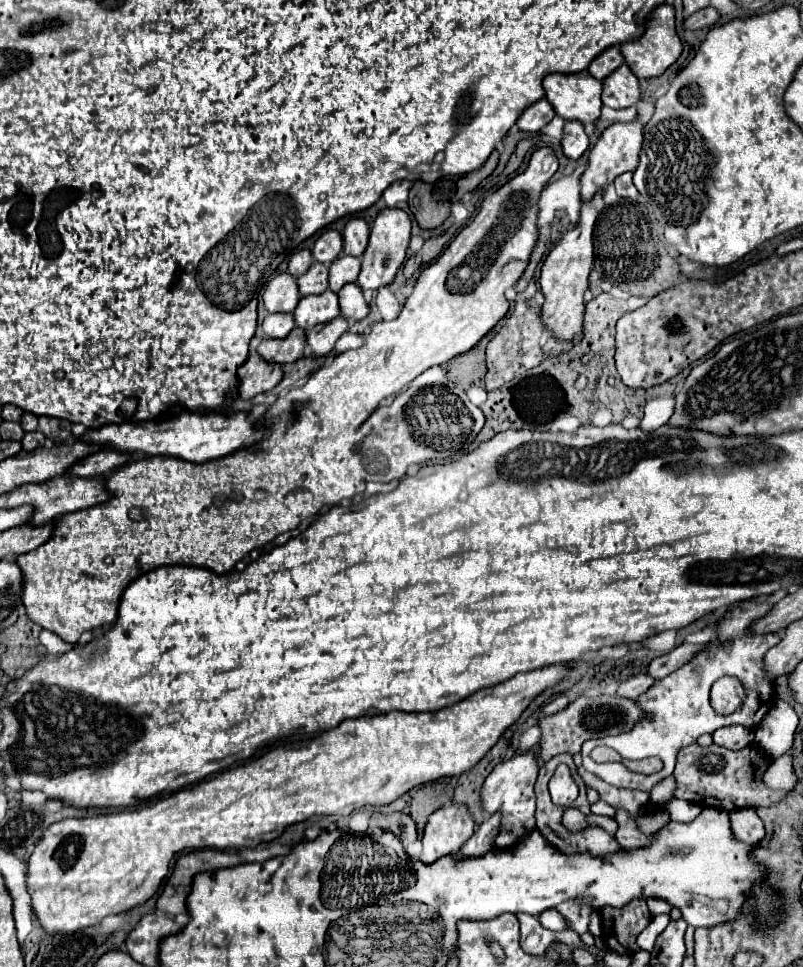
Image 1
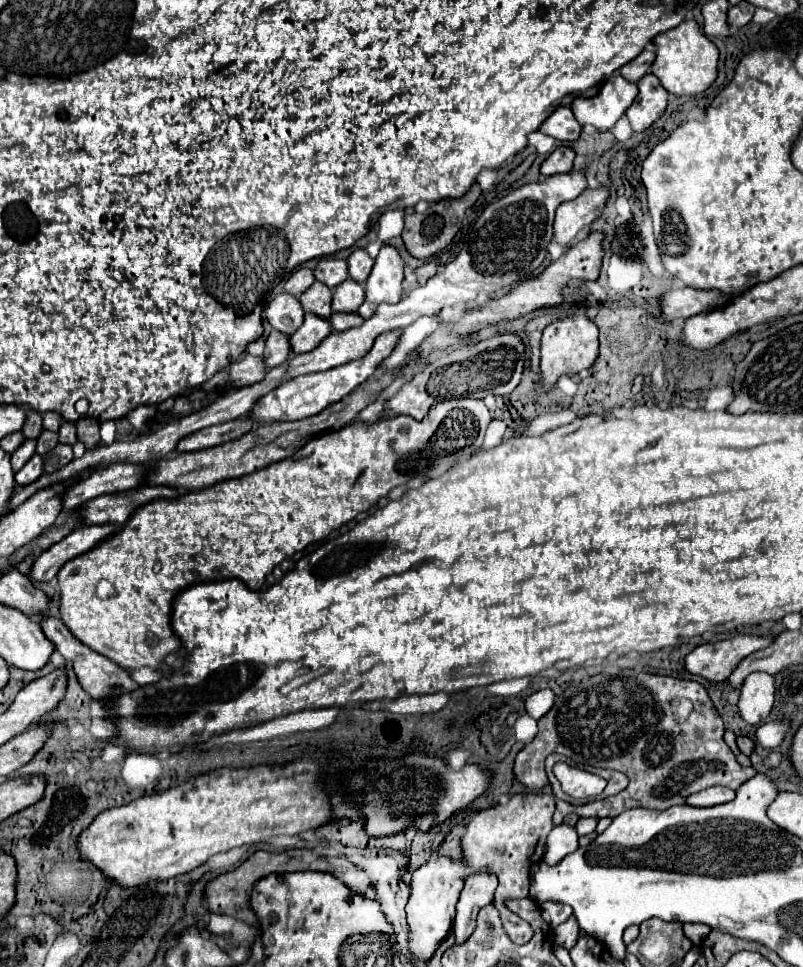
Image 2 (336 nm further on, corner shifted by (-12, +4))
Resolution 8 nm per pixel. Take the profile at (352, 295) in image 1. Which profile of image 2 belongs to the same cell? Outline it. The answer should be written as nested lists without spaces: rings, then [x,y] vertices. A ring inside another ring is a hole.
[[[333,313],[329,321],[331,321],[333,331],[345,331],[351,327],[359,327],[365,319],[359,313]]]

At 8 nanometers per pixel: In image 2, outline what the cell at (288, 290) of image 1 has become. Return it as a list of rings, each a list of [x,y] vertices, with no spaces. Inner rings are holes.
[[[283,291],[269,301],[265,315],[267,315],[267,321],[271,323],[273,329],[279,329],[281,333],[291,335],[303,323],[305,311],[303,311],[299,299],[291,297],[291,293]]]

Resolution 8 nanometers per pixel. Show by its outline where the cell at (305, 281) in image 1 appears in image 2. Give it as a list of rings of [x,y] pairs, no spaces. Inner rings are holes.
[[[315,281],[301,297],[301,305],[305,309],[305,313],[315,313],[319,317],[329,317],[331,315],[331,297],[333,297],[333,291],[323,285],[321,281]]]

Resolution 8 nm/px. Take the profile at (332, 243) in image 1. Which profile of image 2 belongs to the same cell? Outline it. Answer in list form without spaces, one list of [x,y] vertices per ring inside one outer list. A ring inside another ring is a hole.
[[[323,257],[323,259],[319,259],[317,269],[315,269],[315,279],[317,281],[323,281],[329,287],[337,287],[347,277],[349,277],[347,261],[335,259],[335,257]]]

